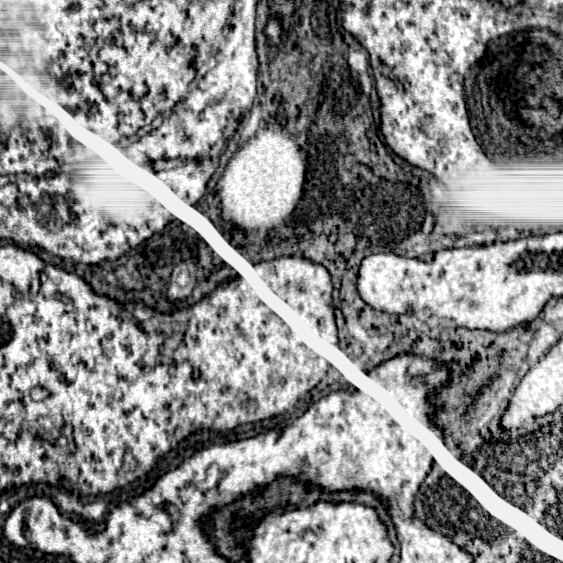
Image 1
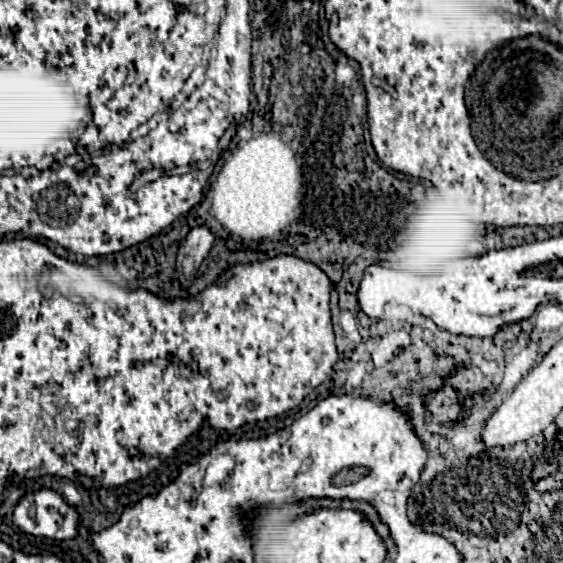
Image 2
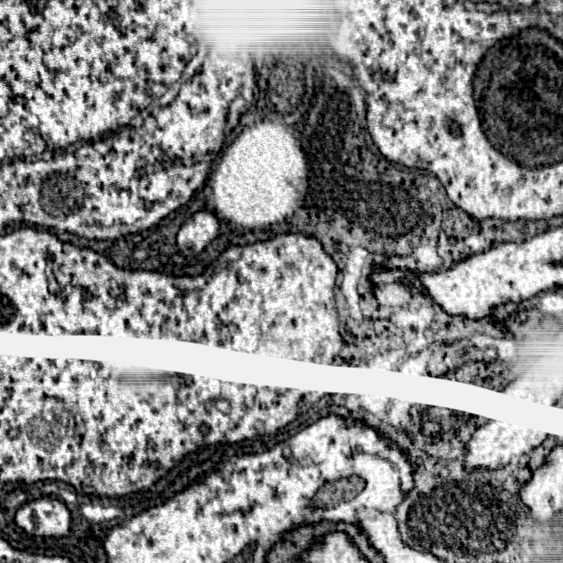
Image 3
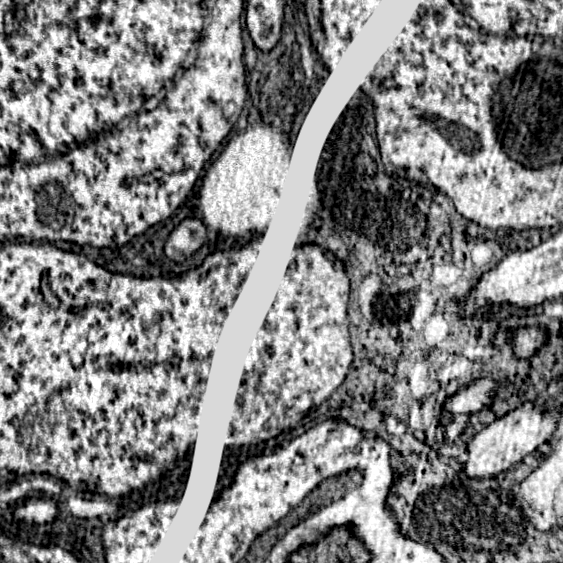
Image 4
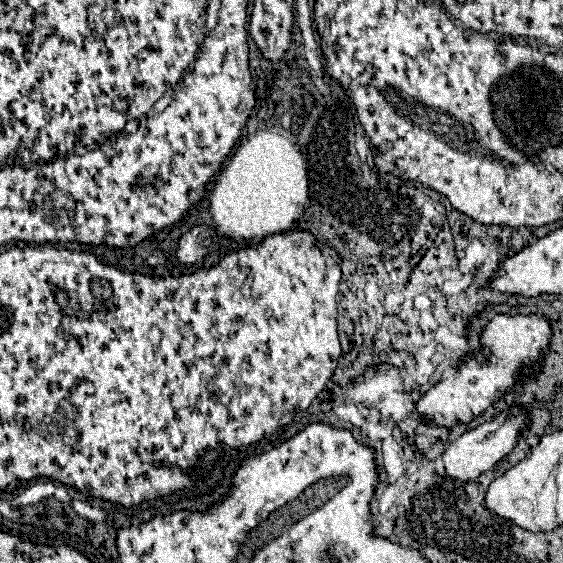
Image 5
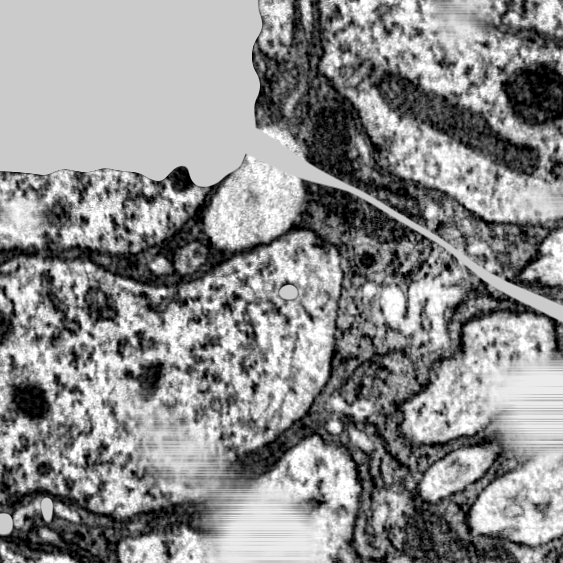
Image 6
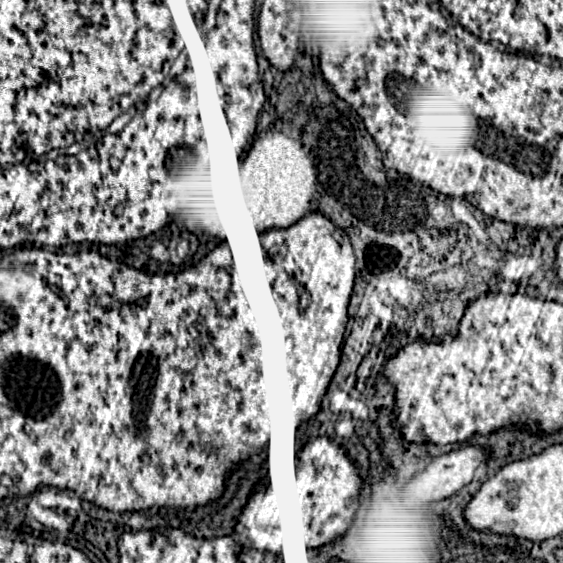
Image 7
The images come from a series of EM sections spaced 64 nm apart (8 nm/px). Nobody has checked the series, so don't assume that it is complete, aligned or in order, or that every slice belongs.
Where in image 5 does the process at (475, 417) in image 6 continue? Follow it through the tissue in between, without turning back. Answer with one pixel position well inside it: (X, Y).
(514, 342)

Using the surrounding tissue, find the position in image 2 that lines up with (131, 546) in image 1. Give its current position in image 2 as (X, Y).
(140, 535)

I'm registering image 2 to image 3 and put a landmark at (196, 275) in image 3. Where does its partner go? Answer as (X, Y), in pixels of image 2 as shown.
(194, 290)

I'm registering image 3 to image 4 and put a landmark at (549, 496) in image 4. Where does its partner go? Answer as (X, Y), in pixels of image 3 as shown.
(535, 501)

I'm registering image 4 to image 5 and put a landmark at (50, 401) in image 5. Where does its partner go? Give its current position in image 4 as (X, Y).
(42, 397)

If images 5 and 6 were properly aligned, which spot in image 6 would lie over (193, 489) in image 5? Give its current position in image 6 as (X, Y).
(190, 496)

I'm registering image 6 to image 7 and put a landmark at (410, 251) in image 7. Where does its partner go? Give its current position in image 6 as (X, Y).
(402, 254)

